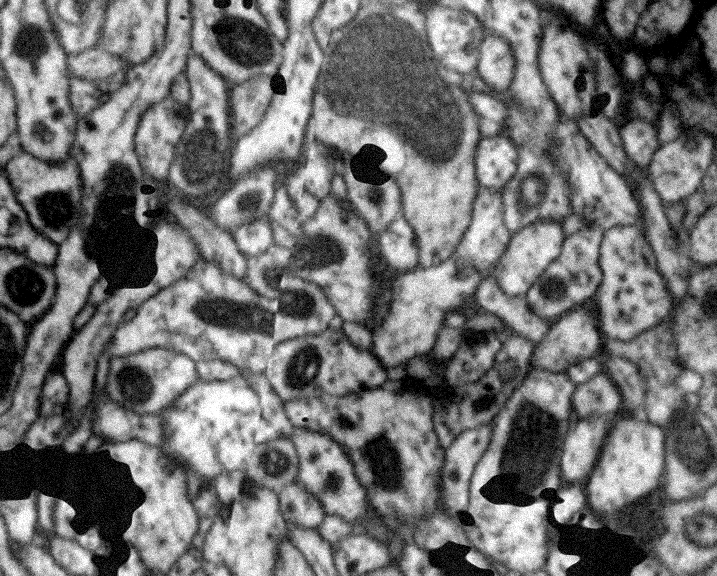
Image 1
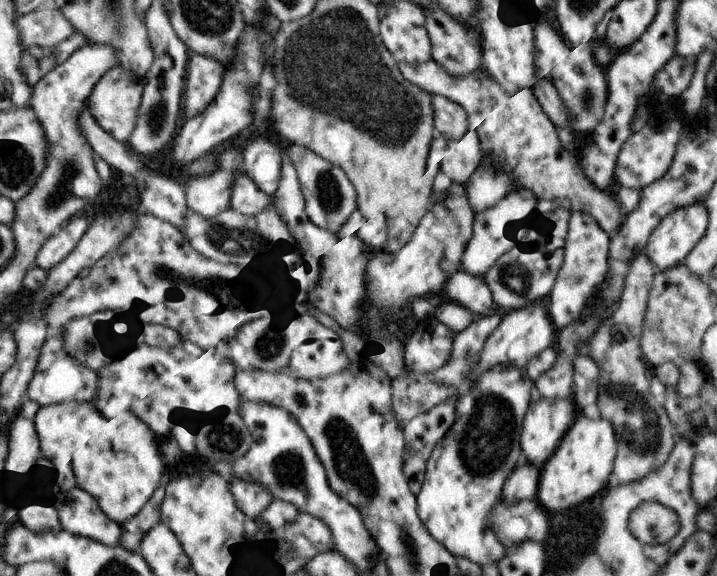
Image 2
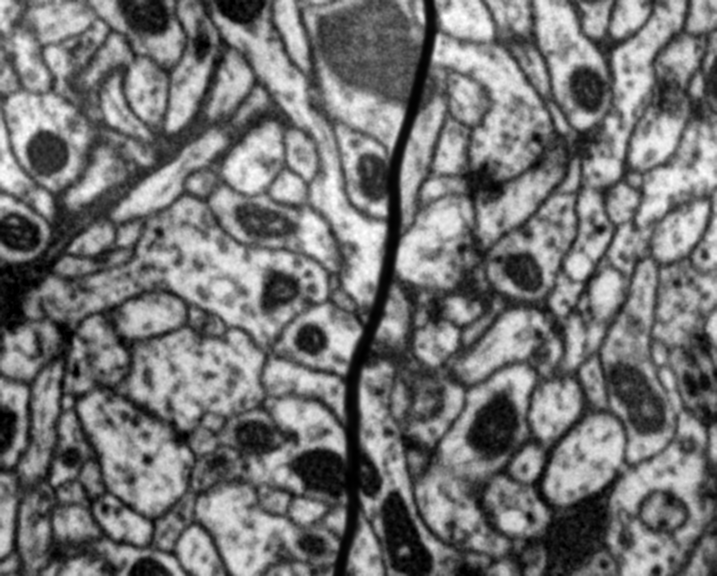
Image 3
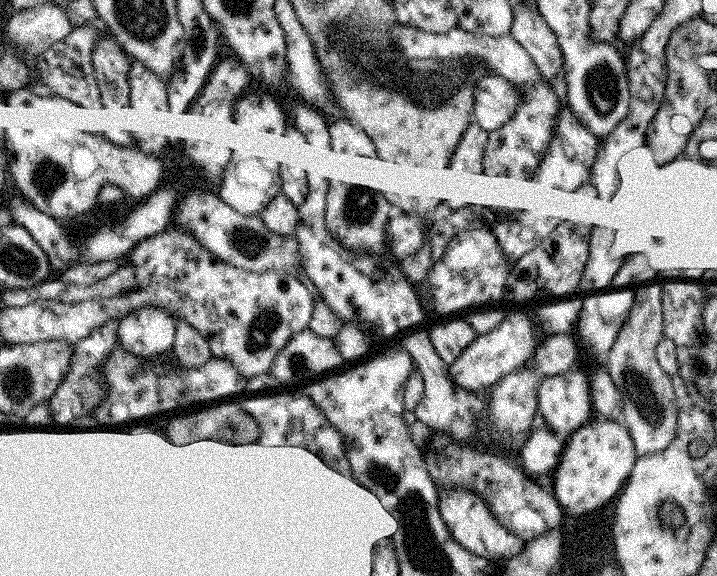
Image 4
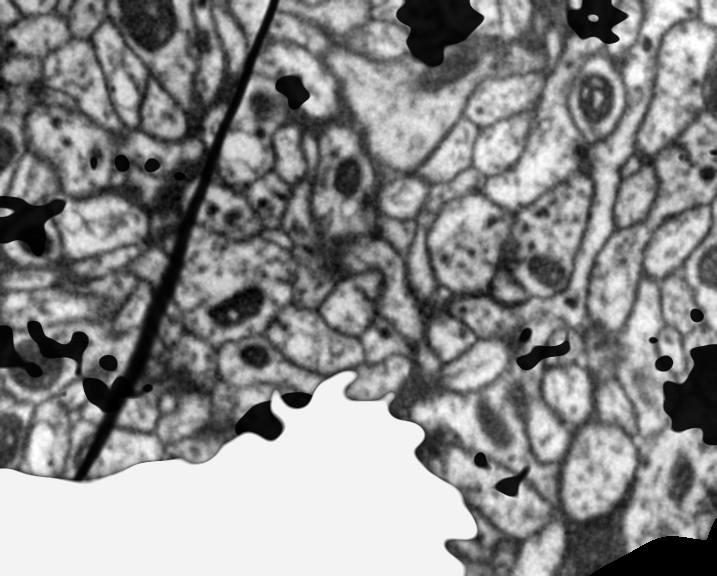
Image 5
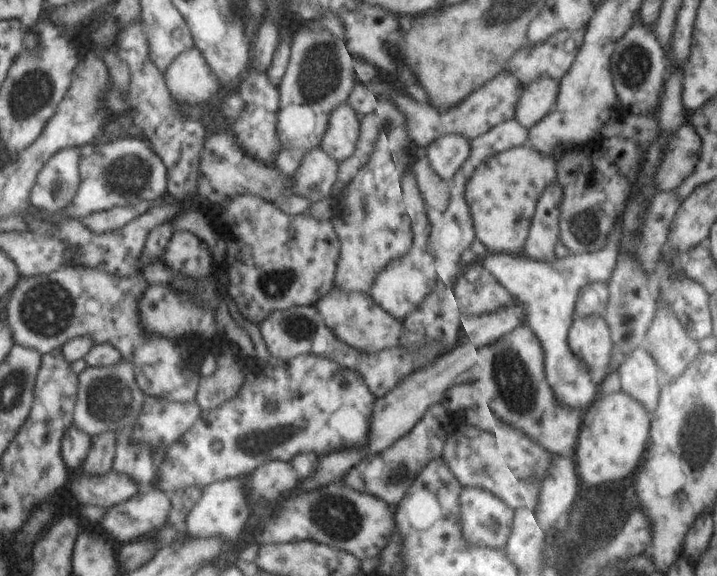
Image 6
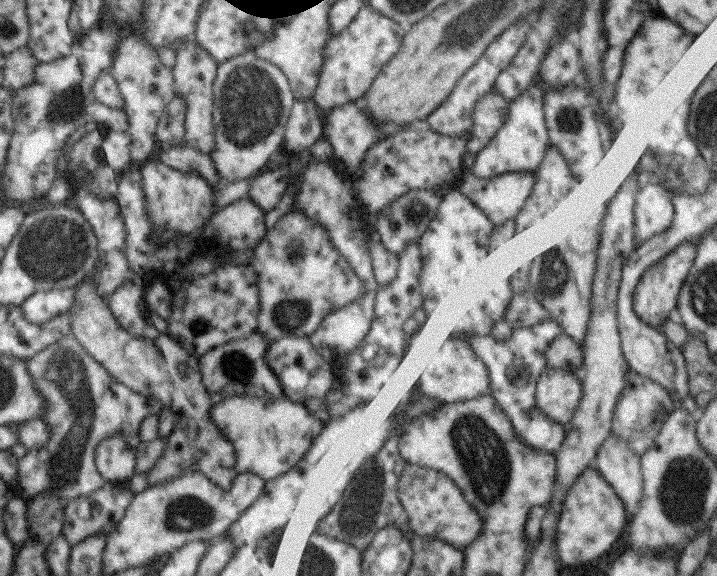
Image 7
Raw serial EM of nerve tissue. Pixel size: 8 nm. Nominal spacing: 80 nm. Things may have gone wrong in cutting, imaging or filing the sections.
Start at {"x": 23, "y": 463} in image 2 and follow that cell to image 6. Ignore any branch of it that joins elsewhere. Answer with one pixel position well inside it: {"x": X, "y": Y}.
{"x": 110, "y": 400}

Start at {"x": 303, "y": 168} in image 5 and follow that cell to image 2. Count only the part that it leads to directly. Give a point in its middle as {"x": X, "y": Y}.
{"x": 262, "y": 161}

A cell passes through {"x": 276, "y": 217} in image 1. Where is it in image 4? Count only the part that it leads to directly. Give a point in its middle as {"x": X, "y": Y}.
{"x": 281, "y": 216}

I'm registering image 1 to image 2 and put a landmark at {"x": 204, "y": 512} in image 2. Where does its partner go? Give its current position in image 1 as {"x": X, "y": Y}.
{"x": 254, "y": 536}

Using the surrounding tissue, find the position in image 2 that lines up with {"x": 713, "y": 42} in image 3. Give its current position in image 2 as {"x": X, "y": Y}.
{"x": 713, "y": 56}

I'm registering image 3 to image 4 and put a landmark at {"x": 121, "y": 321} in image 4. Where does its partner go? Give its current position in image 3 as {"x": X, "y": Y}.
{"x": 129, "y": 298}

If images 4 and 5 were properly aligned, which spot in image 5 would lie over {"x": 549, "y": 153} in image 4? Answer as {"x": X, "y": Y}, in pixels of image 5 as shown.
{"x": 536, "y": 148}

